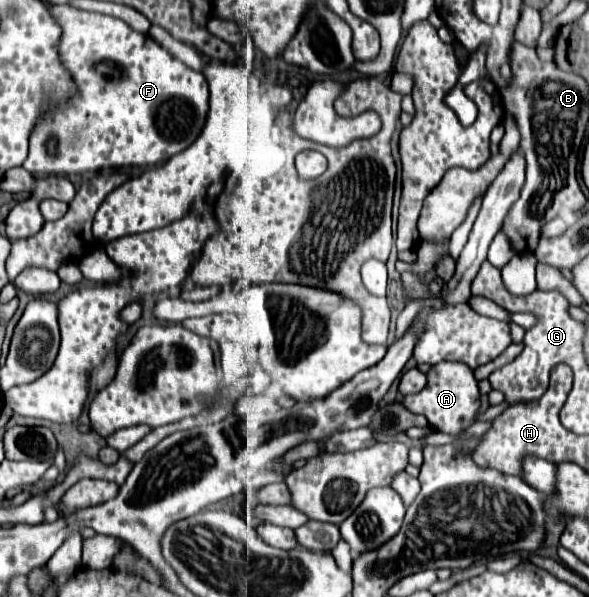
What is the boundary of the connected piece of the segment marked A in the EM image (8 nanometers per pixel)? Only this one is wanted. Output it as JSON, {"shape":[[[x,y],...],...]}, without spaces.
{"shape":[[[440,362],[428,372],[428,384],[418,394],[400,396],[400,404],[414,414],[426,416],[434,430],[450,436],[460,436],[476,422],[480,412],[478,380],[474,378],[472,370],[460,362]]]}

